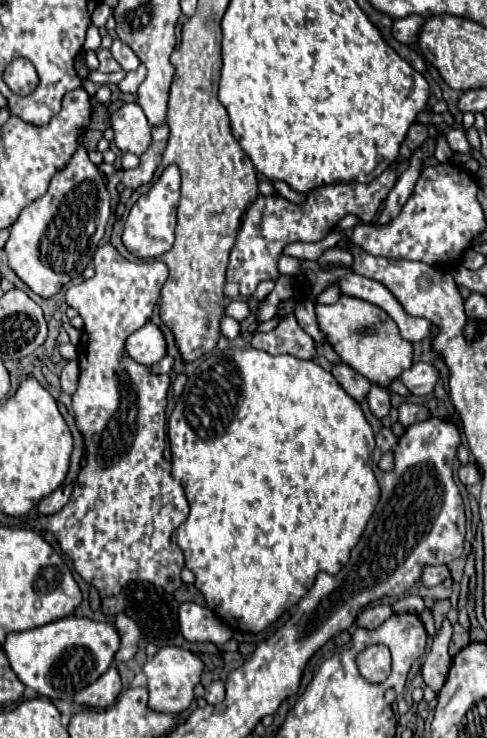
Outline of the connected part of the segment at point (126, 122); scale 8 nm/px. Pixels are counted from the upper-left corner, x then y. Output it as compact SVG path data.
M125 103L111 115L111 127L115 131L115 145L123 153L143 155L151 145L151 125L139 103Z

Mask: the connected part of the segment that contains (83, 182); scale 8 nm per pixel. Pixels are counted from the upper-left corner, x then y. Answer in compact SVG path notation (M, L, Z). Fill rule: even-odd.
M79 143L79 149L65 169L53 177L47 193L27 205L11 225L11 237L5 245L9 267L33 293L45 299L57 295L63 285L73 277L79 277L89 265L93 251L105 233L109 215L111 195L105 179L97 165L91 163L83 143Z

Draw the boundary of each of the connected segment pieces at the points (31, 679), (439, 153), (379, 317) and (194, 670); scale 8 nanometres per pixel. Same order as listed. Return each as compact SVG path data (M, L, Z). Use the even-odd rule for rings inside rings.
M65 617L37 629L9 633L3 651L17 679L49 699L65 699L97 681L111 665L119 647L117 629L87 617Z
M441 133L437 135L436 138L436 148L434 152L434 156L440 163L445 163L450 161L453 152L451 151L449 145L447 145L447 141L445 139L445 136Z
M341 295L337 303L321 305L319 309L315 309L315 315L325 341L333 347L343 363L351 365L367 381L389 389L391 381L413 365L411 341L401 337L399 327L381 307L357 297Z
M161 647L157 655L145 663L143 673L147 677L147 689L149 689L149 709L163 711L163 713L181 713L189 709L193 701L193 689L201 679L203 661L193 655L187 649L181 647Z

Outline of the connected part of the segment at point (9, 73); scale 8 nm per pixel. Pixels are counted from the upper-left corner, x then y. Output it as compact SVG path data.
M17 57L7 65L3 81L13 93L29 95L35 91L35 67L29 63L29 59Z

